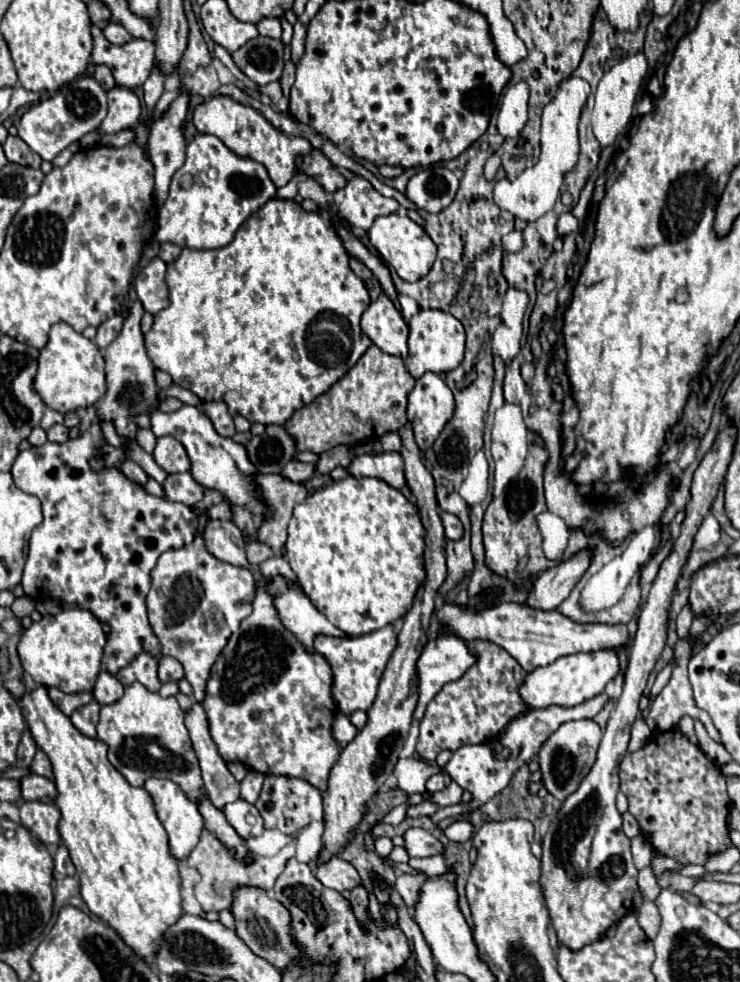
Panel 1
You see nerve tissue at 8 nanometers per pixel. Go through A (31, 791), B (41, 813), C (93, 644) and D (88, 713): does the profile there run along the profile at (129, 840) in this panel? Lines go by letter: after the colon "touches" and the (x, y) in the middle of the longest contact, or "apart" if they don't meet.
A: touches (55, 790)
B: touches (58, 822)
C: touches (41, 684)
D: touches (79, 730)

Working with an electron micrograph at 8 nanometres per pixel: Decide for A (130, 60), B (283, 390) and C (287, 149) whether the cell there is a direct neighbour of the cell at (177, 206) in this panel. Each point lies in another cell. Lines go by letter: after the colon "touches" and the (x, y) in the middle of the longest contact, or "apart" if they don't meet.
A: apart
B: touches (234, 234)
C: touches (241, 155)

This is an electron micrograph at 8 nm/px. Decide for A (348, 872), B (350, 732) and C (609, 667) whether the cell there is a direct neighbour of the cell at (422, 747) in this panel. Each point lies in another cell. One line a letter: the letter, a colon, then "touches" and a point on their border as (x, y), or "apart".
A: apart
B: apart
C: touches (520, 694)

